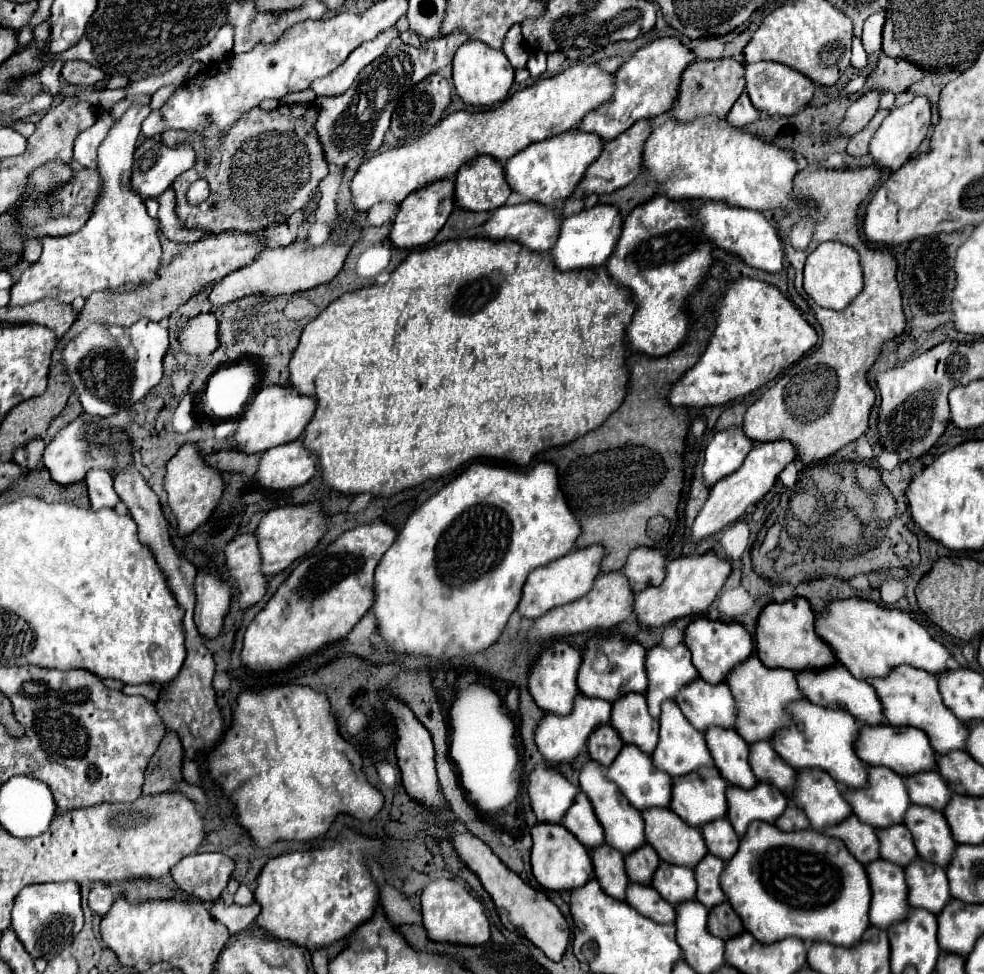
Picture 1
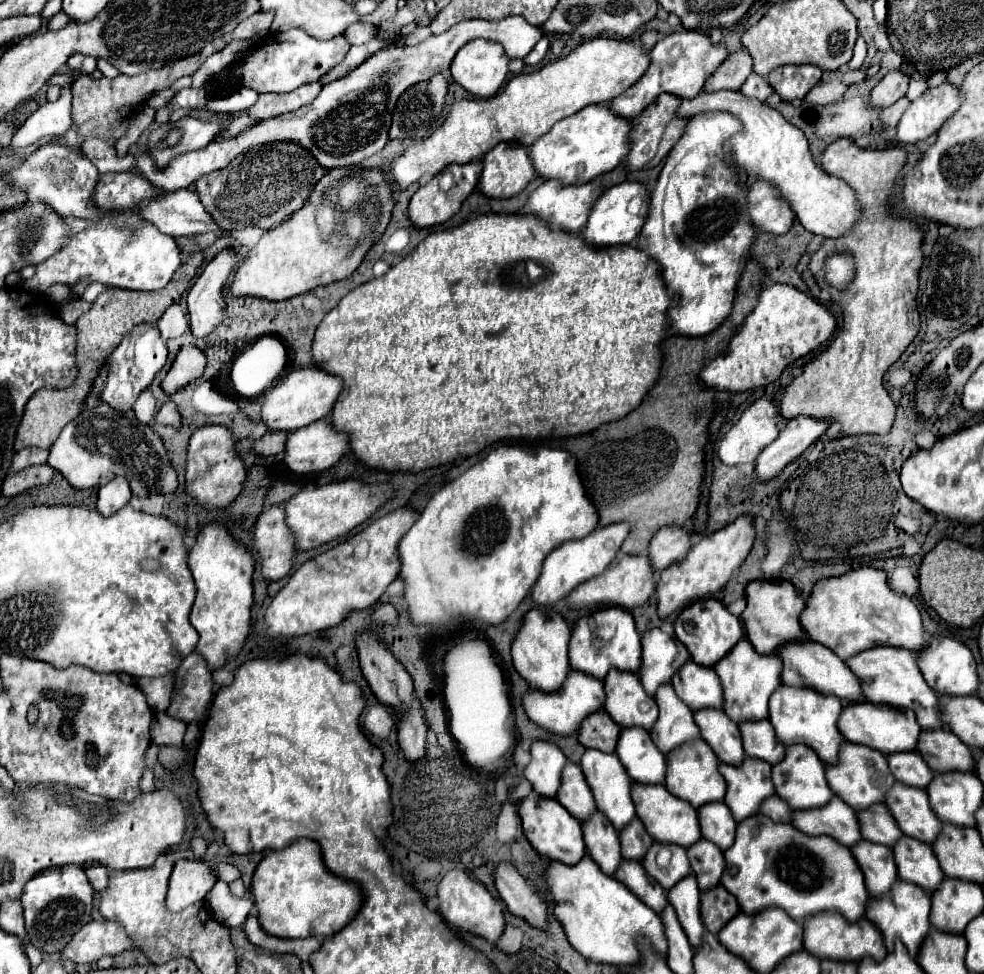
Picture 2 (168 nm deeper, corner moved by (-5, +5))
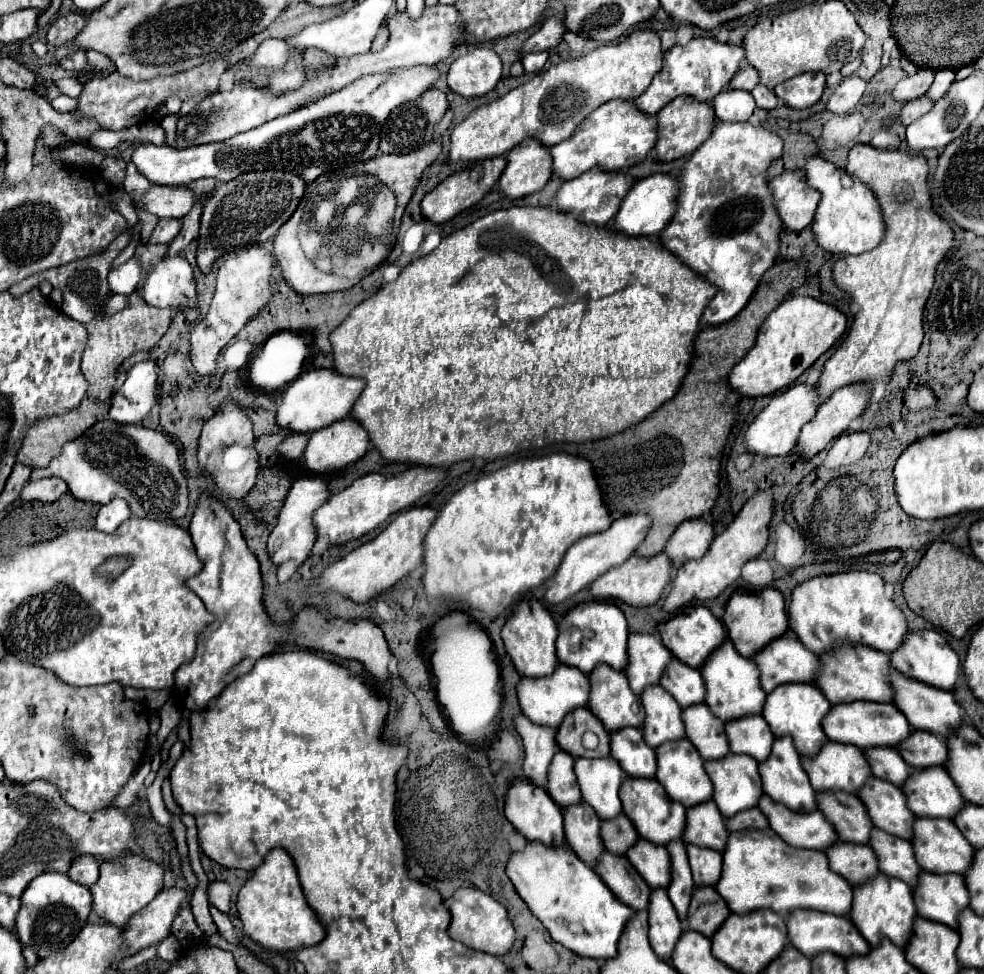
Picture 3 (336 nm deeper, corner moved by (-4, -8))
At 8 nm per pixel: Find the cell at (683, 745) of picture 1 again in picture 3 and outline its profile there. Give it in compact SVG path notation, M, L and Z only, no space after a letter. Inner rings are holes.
M662 686L648 688L640 700L646 708L646 724L642 726L642 734L650 748L686 738L682 708L678 708L676 700Z

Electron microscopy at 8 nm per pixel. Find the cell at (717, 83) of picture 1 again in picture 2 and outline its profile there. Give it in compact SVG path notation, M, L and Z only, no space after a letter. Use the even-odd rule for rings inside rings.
M747 51L731 53L725 59L725 63L707 79L705 91L721 91L721 89L739 91L745 79L751 75L751 71L753 71L753 59Z

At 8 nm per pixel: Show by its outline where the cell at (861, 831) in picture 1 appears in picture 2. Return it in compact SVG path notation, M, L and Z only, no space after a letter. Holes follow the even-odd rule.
M839 797L819 811L795 811L793 827L799 827L805 835L831 835L847 847L861 839L855 811Z

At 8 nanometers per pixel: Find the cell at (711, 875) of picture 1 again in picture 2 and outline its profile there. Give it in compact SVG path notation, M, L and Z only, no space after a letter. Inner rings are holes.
M699 839L699 843L687 849L687 857L691 859L691 869L697 875L701 891L719 885L725 859L723 859L723 851L715 847L715 843L707 839Z

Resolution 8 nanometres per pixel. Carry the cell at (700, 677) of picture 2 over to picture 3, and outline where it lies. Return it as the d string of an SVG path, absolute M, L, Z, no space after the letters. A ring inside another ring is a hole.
M674 658L674 664L666 668L666 676L662 676L660 686L668 694L674 696L680 708L688 708L688 706L706 702L706 686L700 676L700 670L686 668L686 664L682 664L676 658Z

